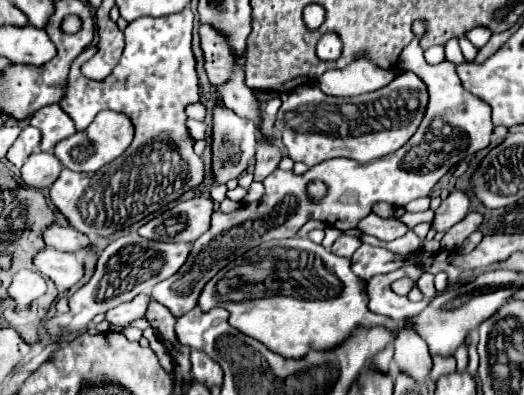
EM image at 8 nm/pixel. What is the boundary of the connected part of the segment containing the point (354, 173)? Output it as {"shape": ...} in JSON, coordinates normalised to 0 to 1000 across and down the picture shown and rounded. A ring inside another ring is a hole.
{"shape":[[[788,101],[784,116],[773,122],[769,172],[788,177],[815,213],[819,228],[819,263],[803,324],[792,334],[792,344],[784,344],[769,380],[750,385],[739,400],[723,400],[708,415],[685,415],[670,400],[632,400],[601,415],[578,446],[532,425],[502,456],[506,491],[490,516],[468,516],[441,542],[426,542],[422,532],[406,537],[403,577],[368,613],[368,633],[349,678],[342,678],[334,699],[303,714],[292,729],[288,754],[296,749],[300,765],[319,775],[326,795],[342,805],[372,780],[376,749],[403,709],[403,699],[452,648],[479,633],[479,618],[498,618],[521,603],[555,603],[586,557],[611,557],[647,577],[651,587],[681,577],[681,562],[708,537],[708,522],[716,511],[773,522],[792,501],[819,496],[823,476],[865,420],[872,420],[887,395],[933,370],[943,329],[937,271],[922,253],[899,243],[876,213],[876,187],[868,182],[872,162],[857,152],[842,162],[815,162],[800,106]],[[597,456],[613,456],[624,471],[624,491],[616,496],[616,506],[597,506],[586,491],[586,466]]]}

